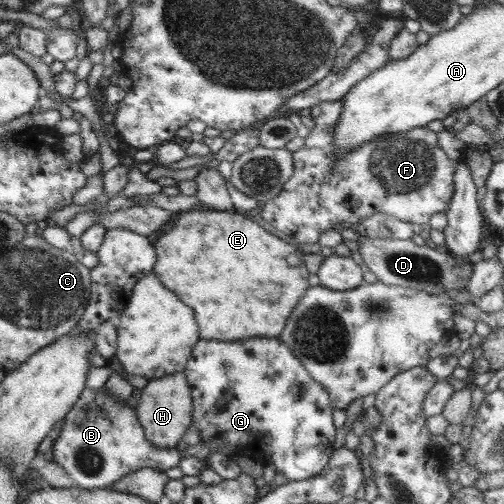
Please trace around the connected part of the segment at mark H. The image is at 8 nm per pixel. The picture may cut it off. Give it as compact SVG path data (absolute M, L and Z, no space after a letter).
M183 372L149 379L141 390L135 414L144 429L145 436L157 448L176 449L187 428L192 422L193 397L190 392L187 376Z

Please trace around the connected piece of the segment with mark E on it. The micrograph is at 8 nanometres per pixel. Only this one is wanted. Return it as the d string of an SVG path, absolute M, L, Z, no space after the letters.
M203 207L179 212L153 246L157 258L154 274L160 278L164 288L174 292L192 308L201 339L237 341L252 336L278 337L286 318L310 286L310 270L306 268L303 253L298 247L287 244L280 234L274 236L236 210L219 211Z

